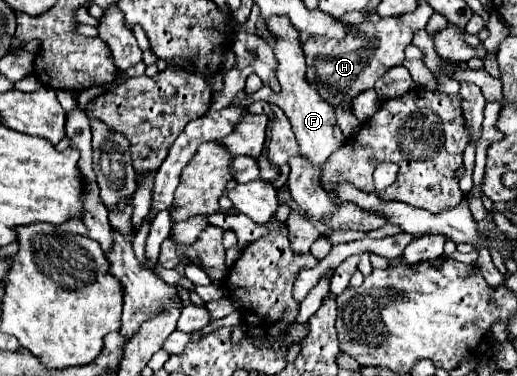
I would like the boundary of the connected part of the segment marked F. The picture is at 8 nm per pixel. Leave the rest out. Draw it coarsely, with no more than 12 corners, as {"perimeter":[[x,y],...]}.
{"perimeter":[[269,17],[283,109],[301,153],[321,167],[345,143],[335,111],[305,81],[299,31]]}

